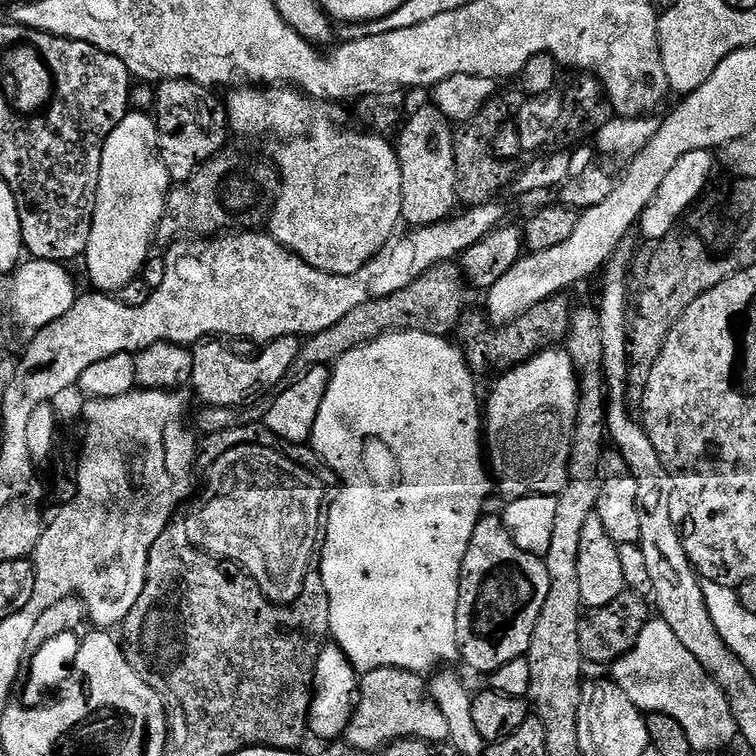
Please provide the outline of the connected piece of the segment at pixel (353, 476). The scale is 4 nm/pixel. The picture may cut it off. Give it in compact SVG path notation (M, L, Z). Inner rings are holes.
M387 332L377 340L350 350L332 368L326 398L322 398L318 418L312 427L310 448L340 475L344 483L336 501L333 504L331 501L327 509L326 523L322 528L322 551L318 556L318 571L330 598L330 636L335 647L344 651L360 674L379 668L401 668L407 672L428 674L441 666L451 665L448 663L460 655L460 648L456 645L460 571L470 538L481 516L485 515L484 503L488 500L488 491L493 491L494 484L482 451L482 400L476 397L474 372L463 351L452 342L451 339L425 332Z

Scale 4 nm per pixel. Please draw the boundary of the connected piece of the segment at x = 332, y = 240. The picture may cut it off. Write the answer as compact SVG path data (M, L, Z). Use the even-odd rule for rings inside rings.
M240 86L237 92L232 92L226 99L226 111L228 114L228 126L233 133L245 136L248 140L265 140L268 148L272 151L270 157L278 173L278 191L276 202L272 206L271 213L266 221L267 231L284 248L290 249L295 256L300 256L310 266L314 266L323 272L338 274L339 276L349 276L354 274L354 270L362 270L366 262L370 262L377 254L387 246L389 240L397 235L402 224L402 170L400 169L400 159L396 157L395 147L388 144L383 135L361 130L359 127L351 128L348 125L348 116L343 112L339 103L330 100L317 100L315 96L297 90L292 86Z

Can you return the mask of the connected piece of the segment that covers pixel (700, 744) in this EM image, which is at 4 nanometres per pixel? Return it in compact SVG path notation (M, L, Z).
M659 618L649 619L647 626L638 634L638 642L621 660L610 668L610 679L630 702L645 714L654 713L660 718L670 718L678 722L689 739L693 753L720 752L738 740L734 714L726 694L720 691L716 679L703 668L678 642L674 630Z

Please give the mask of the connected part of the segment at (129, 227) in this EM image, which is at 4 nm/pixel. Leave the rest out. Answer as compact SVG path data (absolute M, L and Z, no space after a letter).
M144 110L129 111L106 138L90 242L82 257L95 291L119 293L126 282L143 273L144 263L150 259L152 240L154 244L170 191L168 171L159 150L156 121Z

